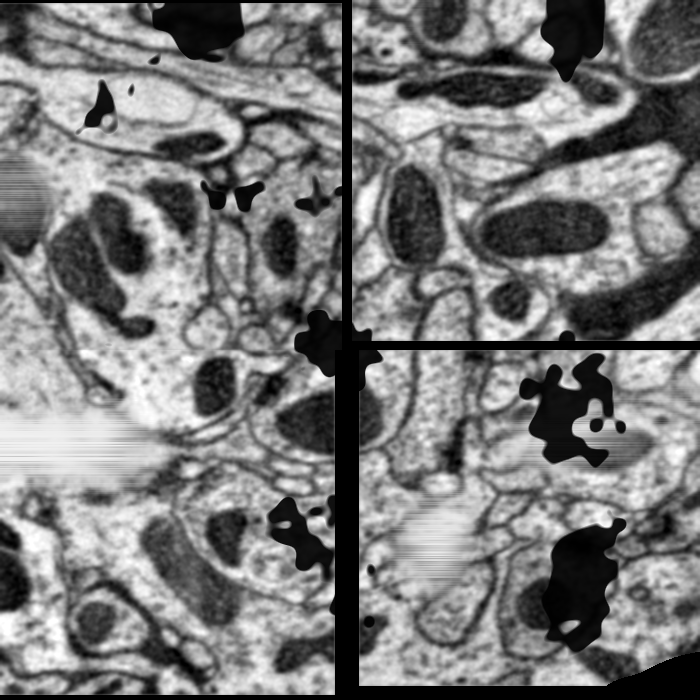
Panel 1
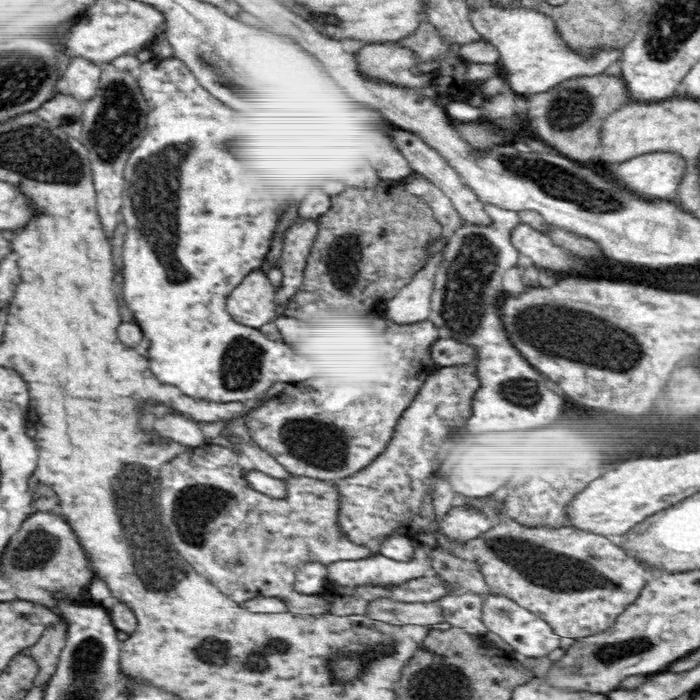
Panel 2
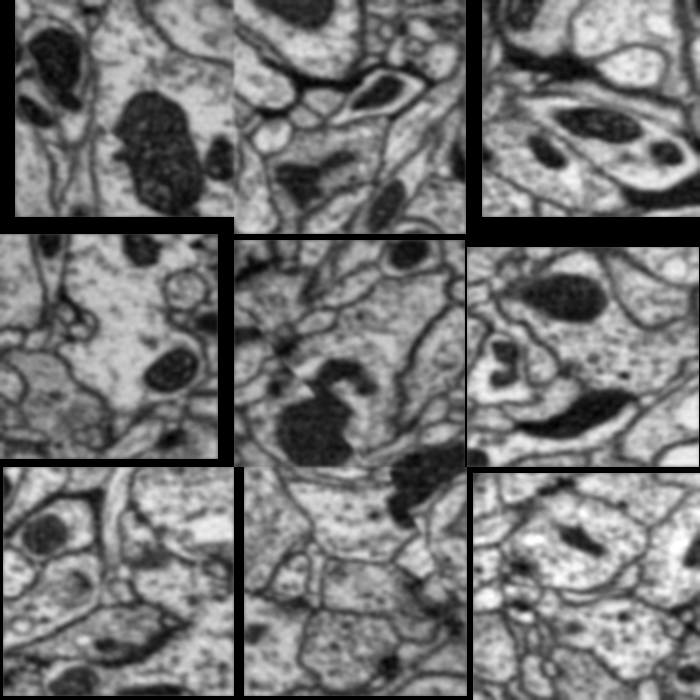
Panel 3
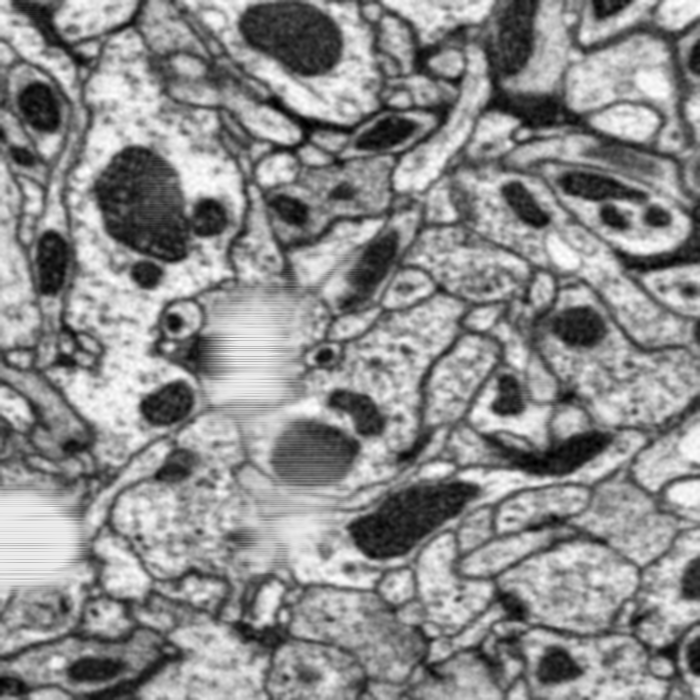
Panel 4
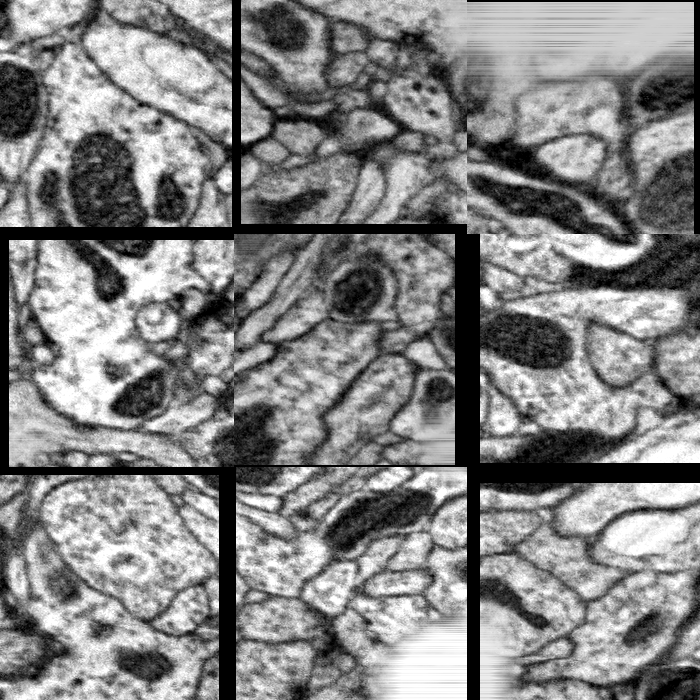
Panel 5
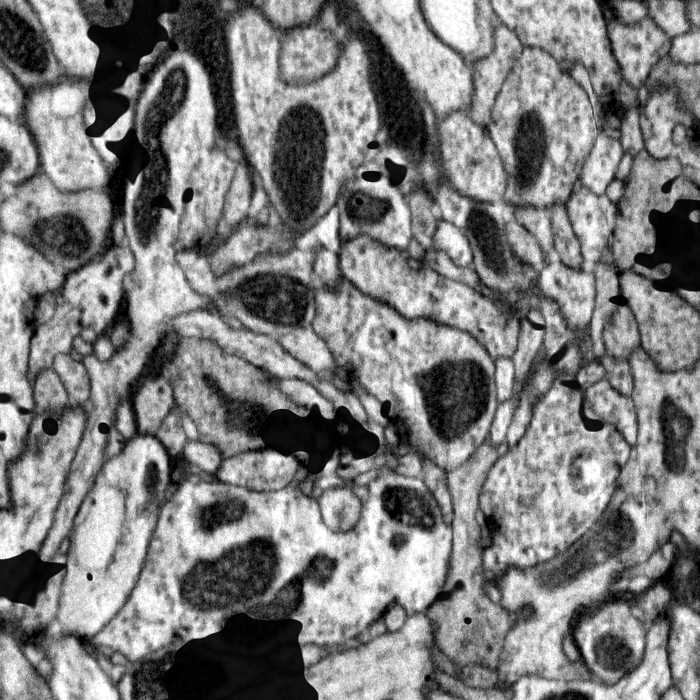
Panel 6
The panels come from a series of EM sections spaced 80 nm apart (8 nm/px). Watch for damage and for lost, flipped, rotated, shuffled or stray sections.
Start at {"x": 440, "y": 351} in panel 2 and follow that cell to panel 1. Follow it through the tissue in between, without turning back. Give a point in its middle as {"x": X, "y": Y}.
{"x": 431, "y": 285}

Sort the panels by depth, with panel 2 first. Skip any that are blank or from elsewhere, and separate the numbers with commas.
2, 1, 6, 5, 3, 4

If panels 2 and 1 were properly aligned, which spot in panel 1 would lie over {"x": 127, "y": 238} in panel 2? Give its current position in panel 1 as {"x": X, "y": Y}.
{"x": 69, "y": 314}

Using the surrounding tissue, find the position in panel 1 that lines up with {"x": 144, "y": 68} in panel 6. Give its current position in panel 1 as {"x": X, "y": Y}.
{"x": 621, "y": 60}

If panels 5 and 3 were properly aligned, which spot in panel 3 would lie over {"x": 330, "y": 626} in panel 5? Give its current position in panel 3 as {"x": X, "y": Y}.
{"x": 417, "y": 590}

